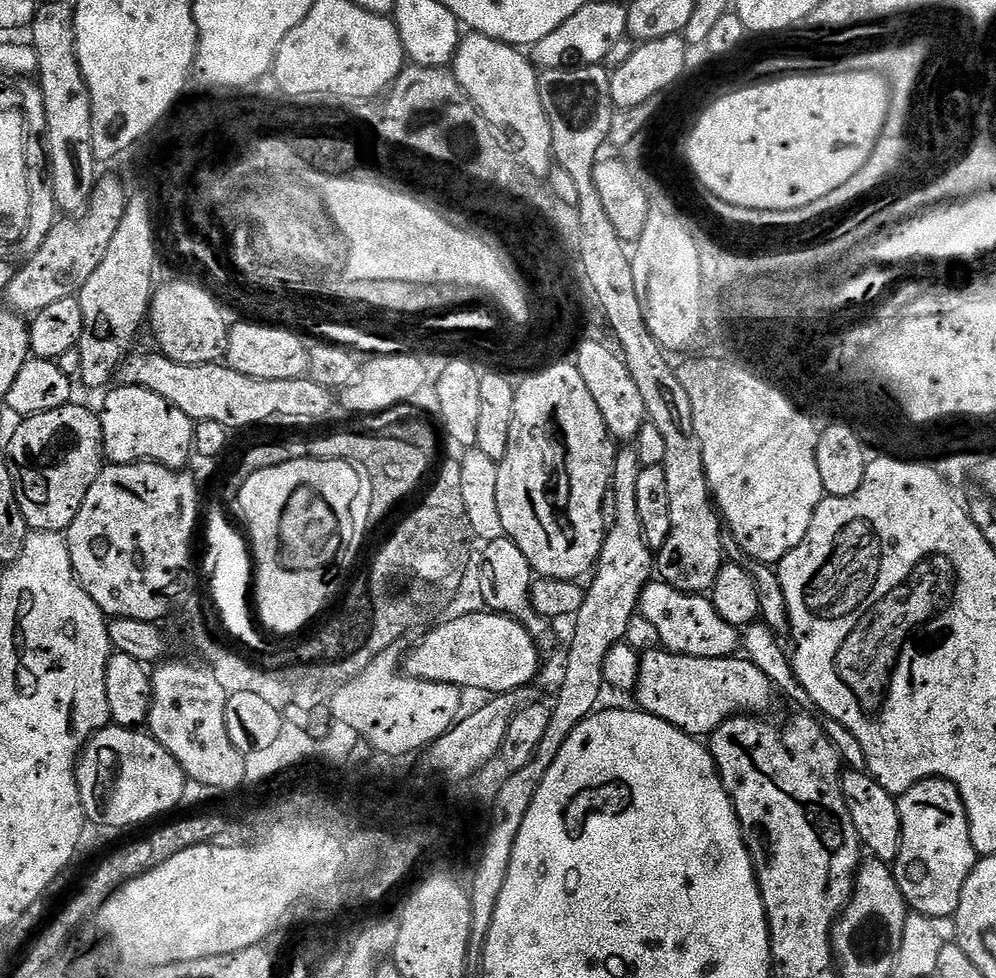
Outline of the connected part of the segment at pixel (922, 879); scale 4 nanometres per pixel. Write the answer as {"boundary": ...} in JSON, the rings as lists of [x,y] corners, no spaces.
{"boundary":[[[933,778],[915,784],[909,792],[899,797],[898,803],[902,838],[894,871],[904,900],[912,912],[921,912],[930,918],[955,917],[958,902],[962,898],[962,886],[966,886],[966,878],[970,878],[978,859],[970,838],[968,815],[962,798],[949,780]]]}

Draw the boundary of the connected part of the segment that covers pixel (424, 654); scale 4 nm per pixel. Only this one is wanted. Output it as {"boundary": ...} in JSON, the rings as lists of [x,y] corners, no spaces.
{"boundary":[[[468,610],[464,614],[440,622],[445,624],[437,623],[428,630],[433,632],[425,631],[416,649],[403,657],[403,671],[414,679],[454,684],[461,690],[473,688],[476,692],[487,694],[527,689],[540,668],[542,652],[523,624],[508,615],[489,610]]]}

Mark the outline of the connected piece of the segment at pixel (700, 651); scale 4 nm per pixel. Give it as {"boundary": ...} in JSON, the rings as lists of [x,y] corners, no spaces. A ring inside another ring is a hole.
{"boundary":[[[656,578],[645,586],[640,595],[639,615],[656,631],[659,647],[694,658],[727,660],[735,657],[742,648],[741,629],[730,626],[718,610],[714,610],[711,599],[704,594],[679,592],[674,586]],[[737,651],[737,652],[736,652]]]}

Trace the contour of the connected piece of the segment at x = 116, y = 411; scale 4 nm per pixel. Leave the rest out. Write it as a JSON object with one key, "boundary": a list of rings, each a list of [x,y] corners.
{"boundary":[[[126,384],[113,387],[112,390],[113,392],[104,400],[104,409],[99,409],[98,412],[102,426],[105,457],[114,464],[139,464],[142,460],[152,460],[155,464],[161,464],[167,468],[183,469],[187,465],[184,463],[194,456],[194,421],[186,414],[182,414],[178,406],[166,402],[166,398],[154,394],[154,390],[149,388]]]}

